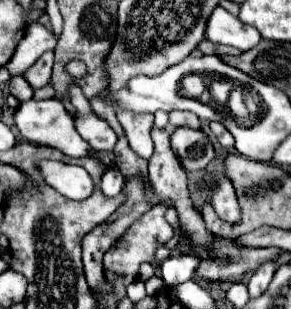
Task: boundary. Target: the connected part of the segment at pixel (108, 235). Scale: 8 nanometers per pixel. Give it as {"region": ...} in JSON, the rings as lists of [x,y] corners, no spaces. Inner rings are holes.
{"region":[[[126,179],[124,191],[128,193],[128,199],[124,205],[120,205],[102,225],[94,227],[82,241],[82,263],[84,273],[90,289],[104,281],[104,269],[102,269],[102,257],[112,247],[112,243],[124,235],[124,231],[140,217],[144,215],[152,205],[144,201],[144,183],[142,179]]]}

